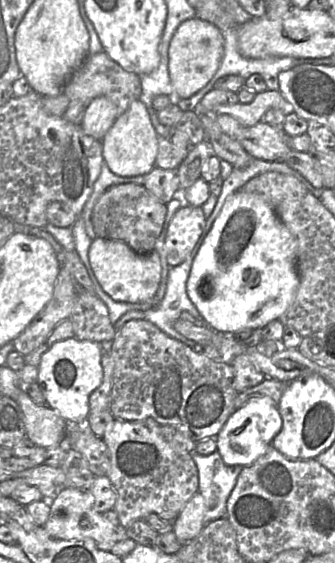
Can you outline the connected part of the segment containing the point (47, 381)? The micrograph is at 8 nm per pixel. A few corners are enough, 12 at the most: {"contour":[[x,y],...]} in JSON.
{"contour":[[75,337],[42,356],[37,384],[68,423],[86,421],[103,380],[101,343]]}

